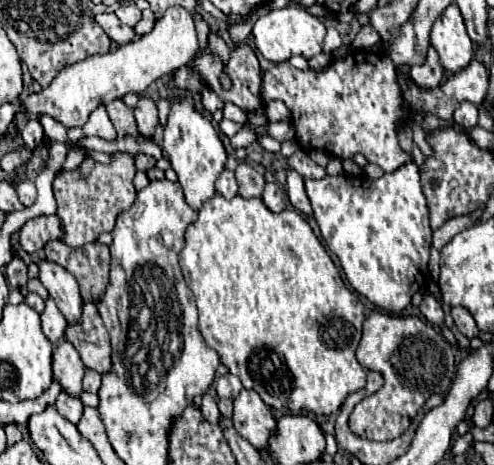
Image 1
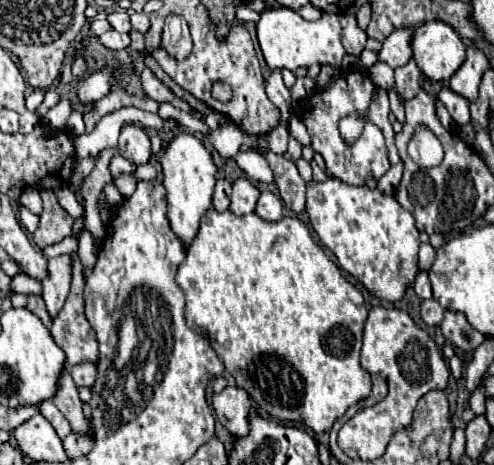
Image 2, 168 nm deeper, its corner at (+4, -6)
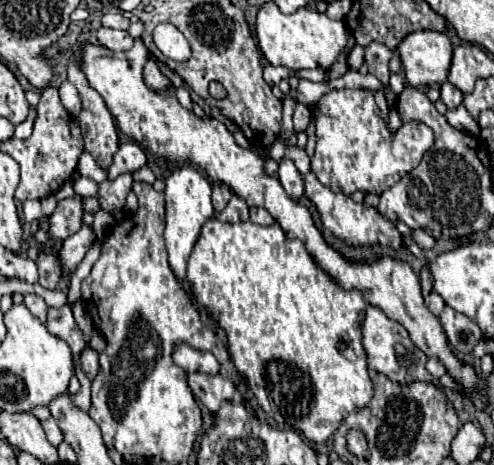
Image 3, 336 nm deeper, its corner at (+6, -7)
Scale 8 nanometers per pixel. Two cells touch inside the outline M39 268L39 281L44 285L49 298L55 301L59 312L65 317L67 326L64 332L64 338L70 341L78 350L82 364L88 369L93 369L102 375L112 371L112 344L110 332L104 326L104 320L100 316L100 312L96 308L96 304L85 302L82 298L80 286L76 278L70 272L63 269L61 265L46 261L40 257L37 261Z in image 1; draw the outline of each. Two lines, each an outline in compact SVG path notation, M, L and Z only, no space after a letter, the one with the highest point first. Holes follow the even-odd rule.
M43 257L38 259L37 264L39 281L49 293L49 298L55 301L67 324L71 327L81 324L85 300L76 278L61 265L46 261Z
M85 302L81 324L67 325L64 338L78 350L82 364L102 375L112 371L112 344L110 332L96 304Z

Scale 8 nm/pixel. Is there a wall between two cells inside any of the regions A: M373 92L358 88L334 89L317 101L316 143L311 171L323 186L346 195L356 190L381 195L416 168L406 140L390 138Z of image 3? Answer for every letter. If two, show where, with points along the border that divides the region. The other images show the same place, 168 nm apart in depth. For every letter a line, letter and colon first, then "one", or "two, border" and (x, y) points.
A: one

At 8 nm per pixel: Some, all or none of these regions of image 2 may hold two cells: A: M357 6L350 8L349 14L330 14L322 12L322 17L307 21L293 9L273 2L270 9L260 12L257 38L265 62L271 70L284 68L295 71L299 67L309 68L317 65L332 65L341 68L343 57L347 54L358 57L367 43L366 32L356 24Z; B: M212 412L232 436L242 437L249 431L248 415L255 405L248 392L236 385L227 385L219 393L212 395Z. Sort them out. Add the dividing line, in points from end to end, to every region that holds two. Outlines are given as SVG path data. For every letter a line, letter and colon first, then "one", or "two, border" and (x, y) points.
A: two, border (341, 14), (341, 42), (347, 53)
B: one

